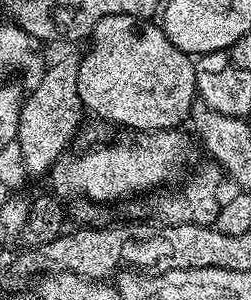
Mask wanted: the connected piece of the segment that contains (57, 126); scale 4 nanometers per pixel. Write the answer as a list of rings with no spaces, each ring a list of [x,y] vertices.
[[[73,58],[59,59],[38,76],[35,88],[23,100],[19,114],[17,140],[21,153],[25,156],[25,169],[28,176],[43,175],[59,159],[59,154],[67,147],[67,142],[75,135],[75,130],[83,123],[85,108],[81,93],[77,93],[78,62]]]

